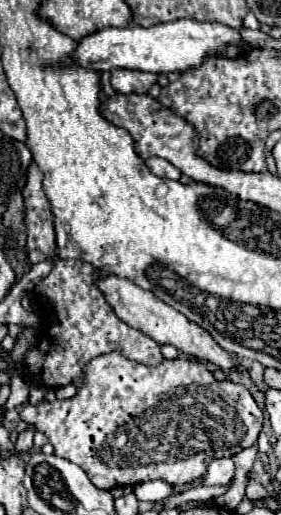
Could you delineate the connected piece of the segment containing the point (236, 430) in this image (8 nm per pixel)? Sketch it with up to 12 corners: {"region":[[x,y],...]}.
{"region":[[193,358],[87,364],[25,404],[103,490],[191,484],[263,412]]}

